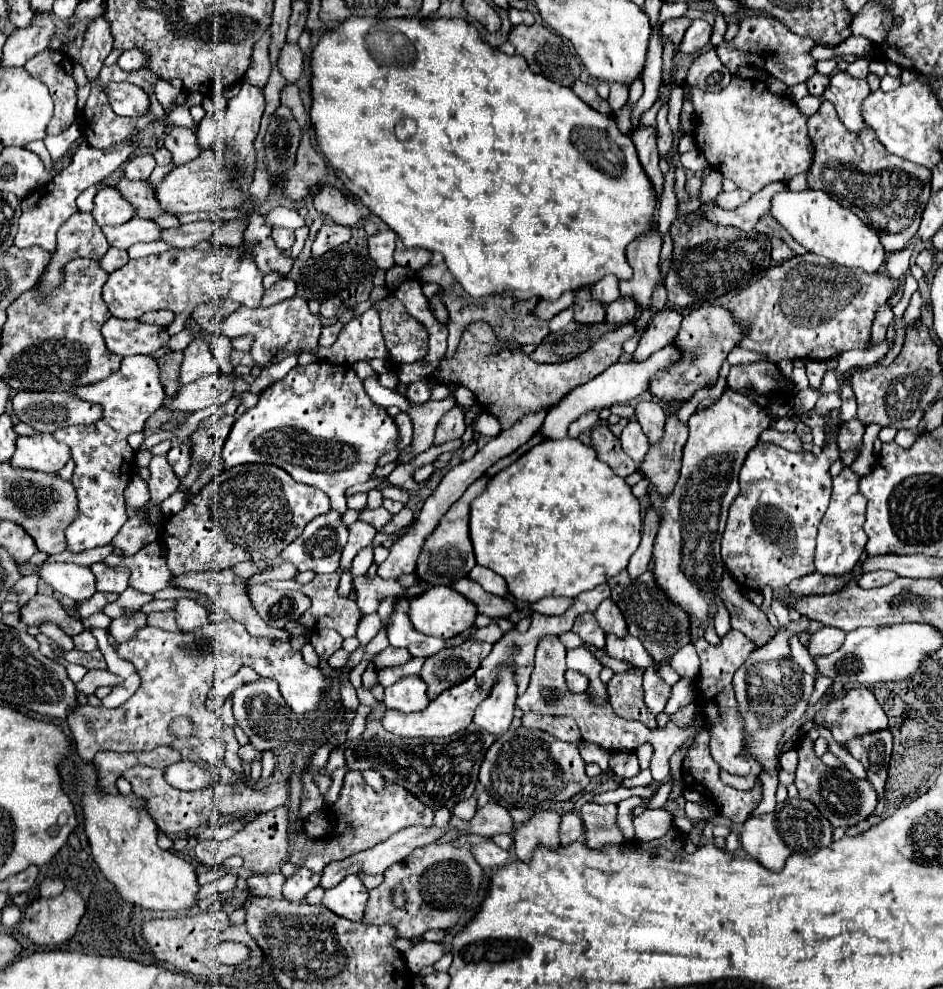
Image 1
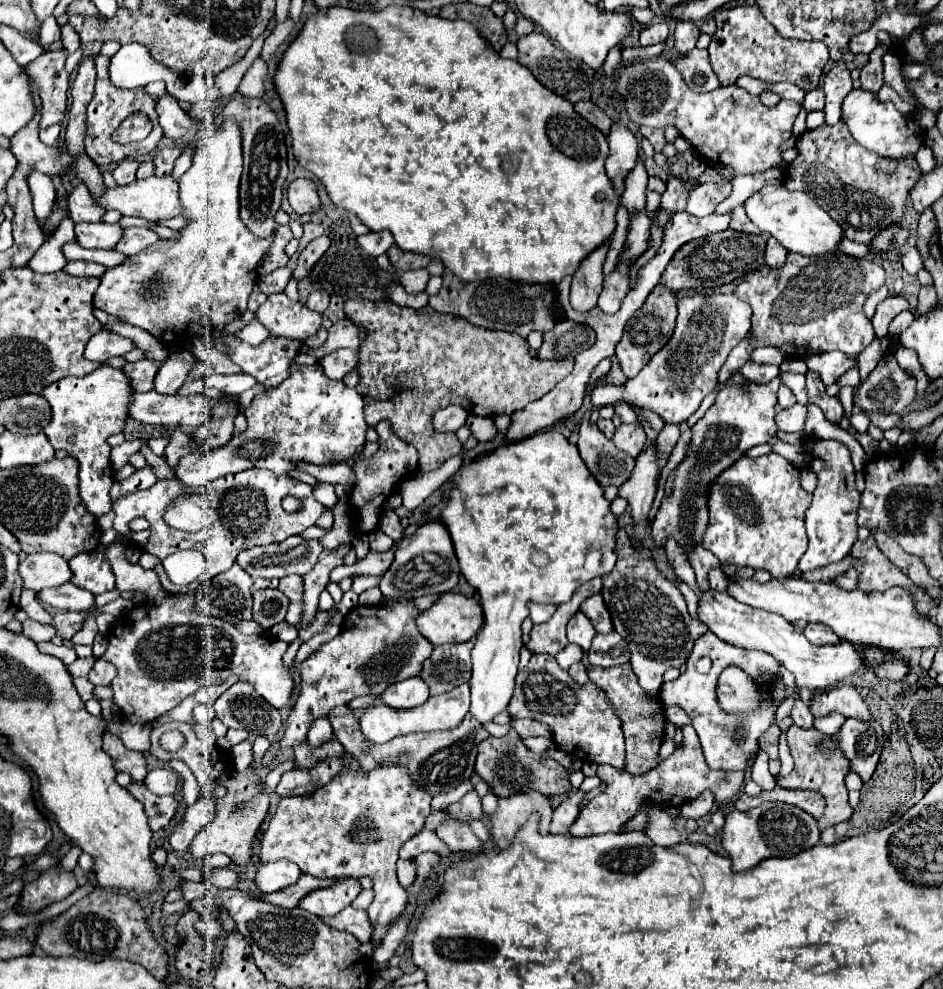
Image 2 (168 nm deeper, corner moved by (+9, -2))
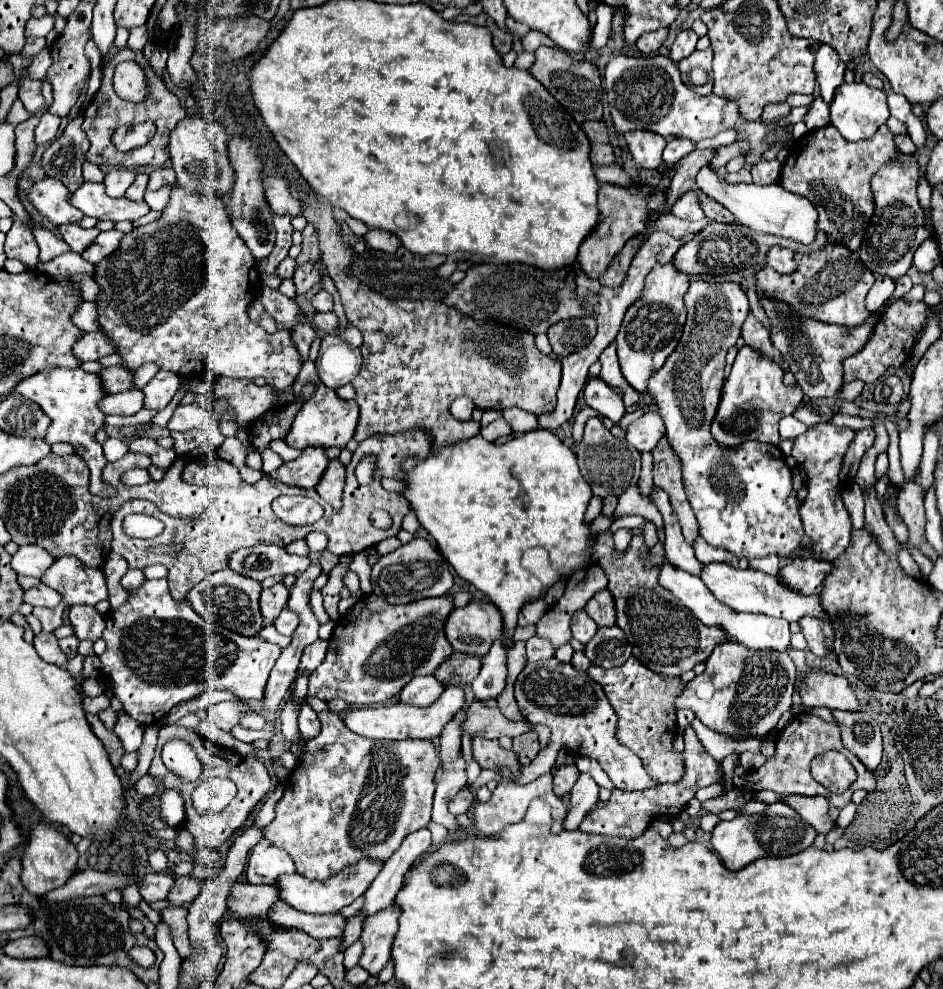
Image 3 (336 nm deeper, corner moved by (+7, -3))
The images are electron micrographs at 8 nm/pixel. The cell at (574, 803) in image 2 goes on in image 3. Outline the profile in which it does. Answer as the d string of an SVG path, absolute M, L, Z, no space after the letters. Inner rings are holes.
M581 774L577 784L571 790L571 804L569 804L569 812L563 822L563 828L577 830L585 814L597 804L597 798L599 798L597 782L591 778L591 774Z

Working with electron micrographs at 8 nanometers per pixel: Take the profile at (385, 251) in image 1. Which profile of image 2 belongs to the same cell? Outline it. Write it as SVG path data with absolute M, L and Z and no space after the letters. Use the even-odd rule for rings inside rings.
M371 231L367 235L357 237L357 241L365 253L369 253L371 257L379 257L393 245L393 235L389 231L379 231L379 233Z

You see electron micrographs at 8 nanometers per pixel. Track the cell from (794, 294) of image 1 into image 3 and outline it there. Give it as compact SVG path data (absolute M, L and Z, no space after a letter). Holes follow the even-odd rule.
M825 244L811 254L797 254L797 270L793 274L777 274L775 270L761 270L757 274L757 294L779 298L791 308L803 308L803 314L813 316L825 324L859 326L871 314L865 308L865 296L875 282L875 276L863 266L859 254L843 244Z

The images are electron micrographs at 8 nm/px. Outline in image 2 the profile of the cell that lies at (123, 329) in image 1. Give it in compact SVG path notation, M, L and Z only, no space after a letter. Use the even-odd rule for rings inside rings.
M101 329L99 333L95 333L87 347L85 347L85 357L91 359L91 361L99 361L99 363L105 363L107 359L111 357L117 357L117 355L125 355L129 351L135 349L135 343L127 337L121 337L113 331L107 331L107 329Z

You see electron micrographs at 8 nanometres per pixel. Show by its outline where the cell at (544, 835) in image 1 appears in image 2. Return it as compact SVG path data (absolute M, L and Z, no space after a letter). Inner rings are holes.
M533 791L529 795L519 793L507 799L499 799L499 809L491 817L491 837L499 849L511 847L515 833L527 823L531 813L539 813L539 833L547 835L553 809L545 795Z

